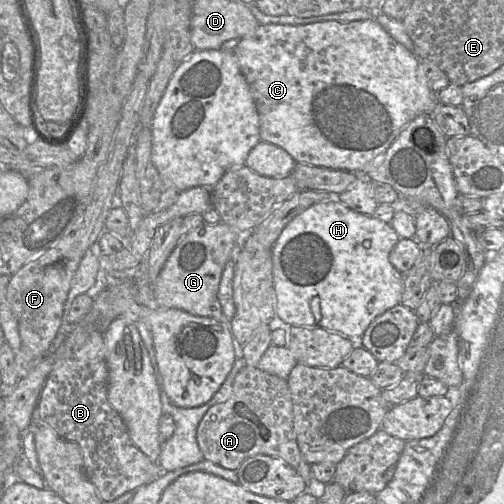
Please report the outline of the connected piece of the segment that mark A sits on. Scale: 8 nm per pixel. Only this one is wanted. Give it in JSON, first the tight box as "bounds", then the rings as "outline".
{"bounds":[197,367,312,485],"outline":[[[243,367],[234,378],[230,398],[206,412],[198,425],[197,443],[205,460],[225,469],[237,471],[246,459],[262,454],[284,460],[307,485],[312,478],[311,465],[303,459],[293,429],[293,405],[288,382],[257,367]]]}

